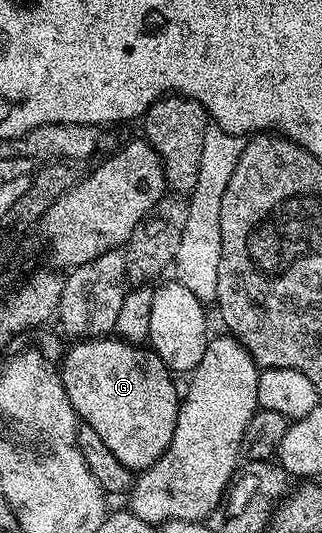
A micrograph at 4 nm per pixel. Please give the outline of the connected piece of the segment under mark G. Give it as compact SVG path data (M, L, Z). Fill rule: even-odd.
M114 335L78 339L71 345L74 346L65 350L60 362L60 372L62 386L79 422L92 427L92 431L100 435L100 440L106 444L108 451L112 451L112 455L116 455L116 459L120 459L124 467L131 471L143 471L152 467L164 455L176 428L180 389L174 386L175 378L171 370L166 368L166 364L153 349L132 345Z

